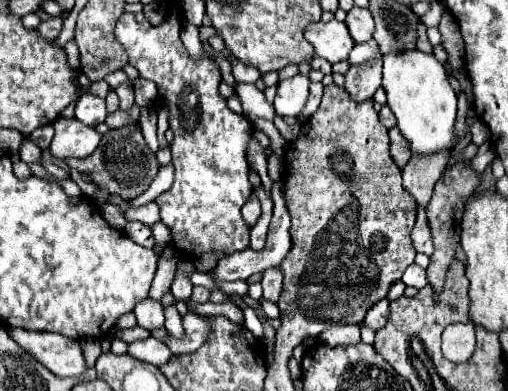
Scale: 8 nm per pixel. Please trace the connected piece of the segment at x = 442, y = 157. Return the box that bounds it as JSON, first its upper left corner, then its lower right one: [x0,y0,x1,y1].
[402,150,450,206]

